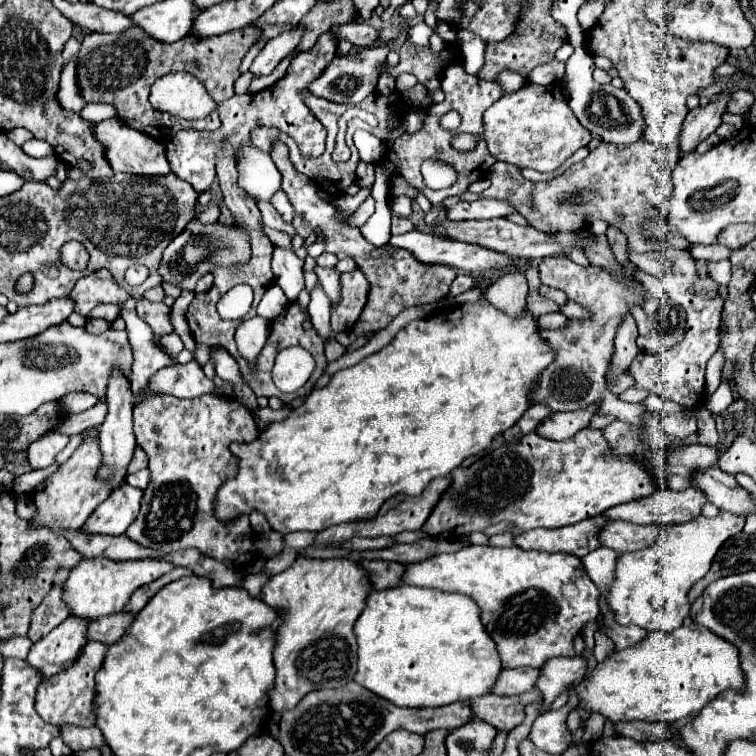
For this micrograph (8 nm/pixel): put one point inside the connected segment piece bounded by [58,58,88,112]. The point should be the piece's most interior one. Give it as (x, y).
(70, 94)

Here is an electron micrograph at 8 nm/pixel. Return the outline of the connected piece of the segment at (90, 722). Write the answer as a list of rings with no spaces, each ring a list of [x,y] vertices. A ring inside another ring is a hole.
[[[90,640],[70,668],[62,670],[56,676],[50,676],[46,682],[40,684],[40,690],[36,694],[36,710],[46,722],[50,722],[54,726],[64,724],[64,722],[76,724],[76,726],[94,726],[96,724],[96,682],[94,682],[94,676],[100,670],[108,648],[110,648],[110,644]]]

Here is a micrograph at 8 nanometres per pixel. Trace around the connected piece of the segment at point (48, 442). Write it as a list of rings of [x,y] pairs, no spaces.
[[[48,432],[38,438],[28,448],[28,462],[32,468],[46,468],[56,460],[56,454],[68,444],[68,440],[58,440],[58,432]]]

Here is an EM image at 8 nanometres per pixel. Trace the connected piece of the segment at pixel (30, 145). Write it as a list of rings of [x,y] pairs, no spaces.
[[[32,138],[32,140],[24,142],[24,144],[22,144],[22,150],[24,150],[28,156],[32,156],[32,158],[44,158],[44,156],[48,156],[48,154],[54,154],[52,146],[50,146],[48,142],[44,142],[44,140],[38,140],[38,138]]]

